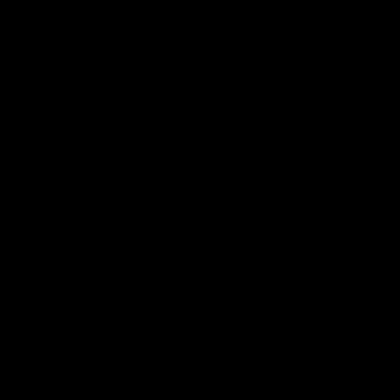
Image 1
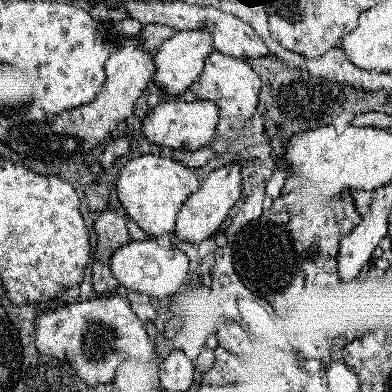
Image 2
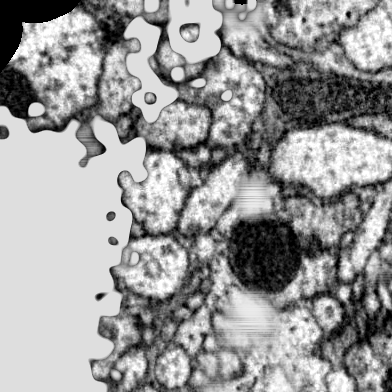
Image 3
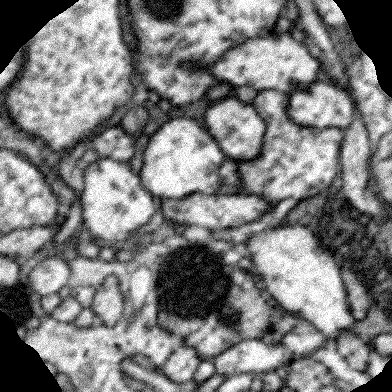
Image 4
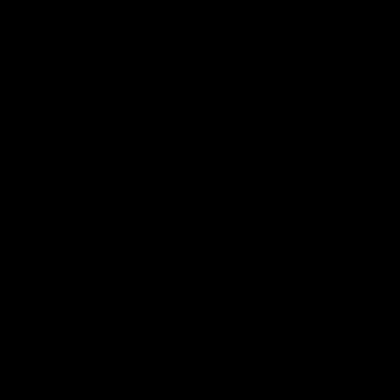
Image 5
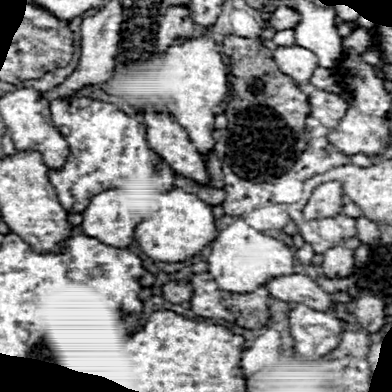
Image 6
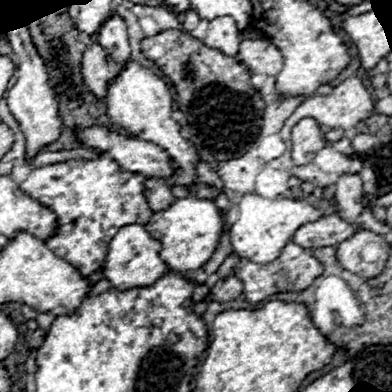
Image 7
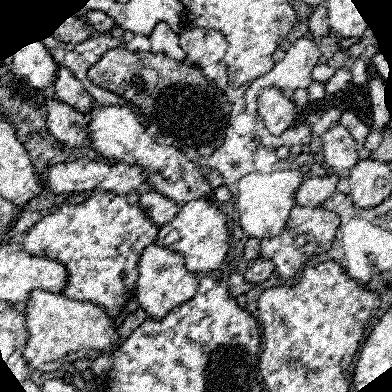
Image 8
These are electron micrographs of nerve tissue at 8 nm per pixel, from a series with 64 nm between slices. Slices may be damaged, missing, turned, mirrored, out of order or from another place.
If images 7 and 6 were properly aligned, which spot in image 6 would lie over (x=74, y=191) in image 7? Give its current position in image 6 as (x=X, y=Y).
(x=92, y=132)

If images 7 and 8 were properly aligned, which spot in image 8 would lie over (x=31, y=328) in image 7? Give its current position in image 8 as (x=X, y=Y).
(x=90, y=379)

